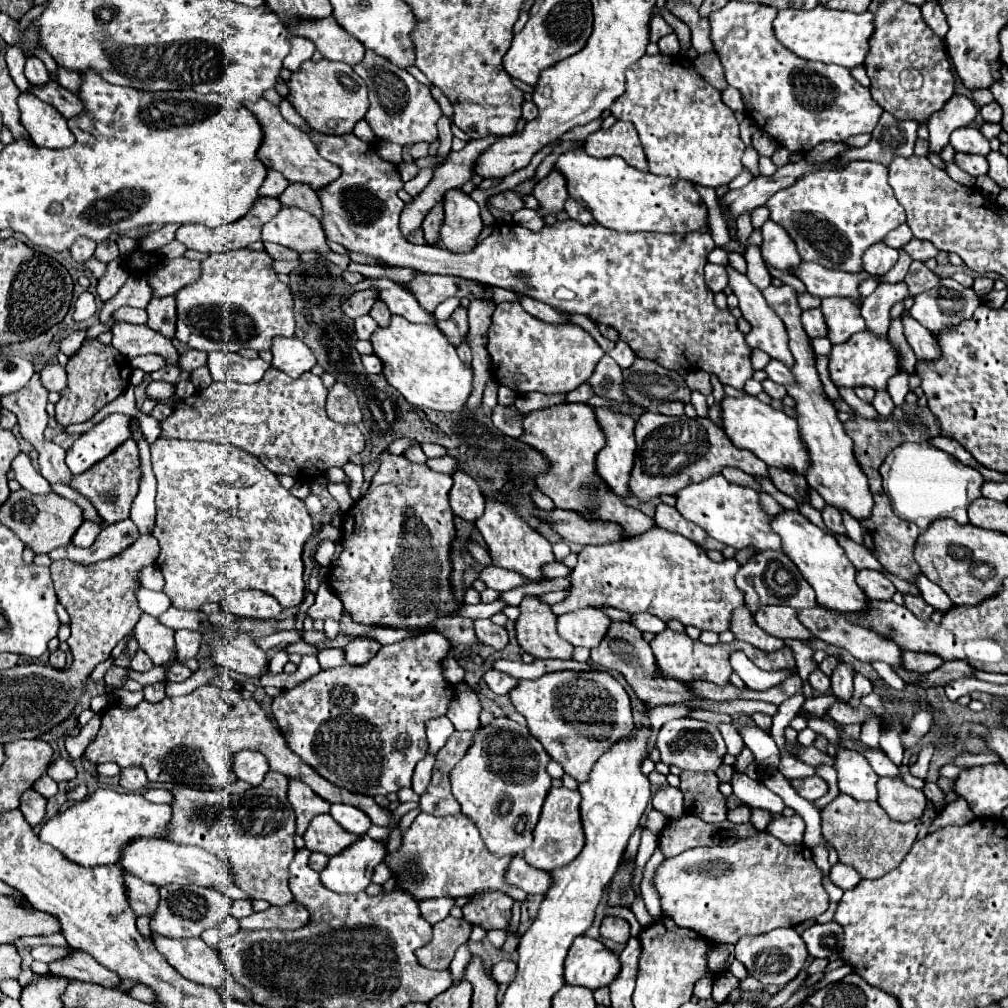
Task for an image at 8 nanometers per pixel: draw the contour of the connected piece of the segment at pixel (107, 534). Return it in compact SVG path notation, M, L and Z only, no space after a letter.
M126 519L113 523L113 525L107 525L97 541L89 547L89 549L79 549L75 545L65 545L65 547L57 547L49 553L49 557L53 561L59 561L59 559L71 559L75 563L83 563L83 565L91 565L91 563L97 563L97 561L103 561L107 557L113 557L113 555L119 555L119 551L127 549L139 538L139 531L137 526L131 521Z

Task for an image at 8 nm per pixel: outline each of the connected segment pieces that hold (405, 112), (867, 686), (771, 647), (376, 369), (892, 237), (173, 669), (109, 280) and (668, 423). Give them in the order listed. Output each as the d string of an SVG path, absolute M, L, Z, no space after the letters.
M365 51L365 59L353 71L367 83L369 87L369 101L371 107L365 115L365 121L381 141L391 141L401 147L415 145L419 141L433 143L437 135L437 121L443 115L437 101L431 97L429 87L421 85L413 75L407 71L387 63L387 59L379 59L379 55L371 55Z
M857 673L855 675L855 681L853 681L853 695L851 695L851 701L849 701L849 705L861 705L861 697L863 695L869 695L873 691L873 687L871 687L871 683L869 683L869 679L865 679L861 673Z
M739 607L733 615L733 621L731 621L731 631L735 635L735 639L741 639L741 641L747 641L751 645L755 645L757 649L761 651L779 651L785 647L783 639L777 639L777 637L771 637L767 635L751 615L747 615L747 607Z
M363 355L361 363L367 369L367 373L381 373L383 371L383 365L381 365L381 361L375 355Z
M903 223L903 225L899 225L897 229L889 231L889 233L883 237L883 243L885 243L885 245L889 245L889 247L893 247L893 249L901 249L901 247L903 247L903 243L909 243L911 239L913 239L911 229Z
M175 663L175 665L171 665L169 669L167 669L167 679L169 681L185 681L185 679L189 679L191 677L191 669L187 669L185 665L181 665L181 663Z
M119 259L111 261L111 263L107 265L105 275L103 275L103 277L99 279L99 283L97 283L97 297L99 297L101 301L111 299L111 297L123 287L123 283L127 281L127 277L129 277L129 271L123 269L121 261L119 261Z
M647 411L641 415L635 425L637 437L637 453L635 453L635 467L631 471L629 489L641 501L649 501L659 495L677 495L679 489L699 483L715 473L721 473L723 467L737 467L751 477L765 477L769 479L769 467L751 451L737 449L711 419L701 417L667 417L661 413Z

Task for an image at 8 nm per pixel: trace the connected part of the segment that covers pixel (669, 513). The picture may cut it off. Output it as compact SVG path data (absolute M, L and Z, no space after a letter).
M665 503L657 505L655 521L661 529L671 531L671 533L679 533L679 535L683 535L691 541L697 541L697 543L701 543L707 537L707 533L701 527L697 527L695 523L683 519L683 515L679 515L679 511L675 507L669 507Z

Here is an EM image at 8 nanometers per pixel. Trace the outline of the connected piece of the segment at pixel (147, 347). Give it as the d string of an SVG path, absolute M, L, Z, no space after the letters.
M117 323L113 327L113 347L127 359L155 353L161 355L167 361L167 365L179 367L179 353L171 345L171 339L147 329L145 325Z

